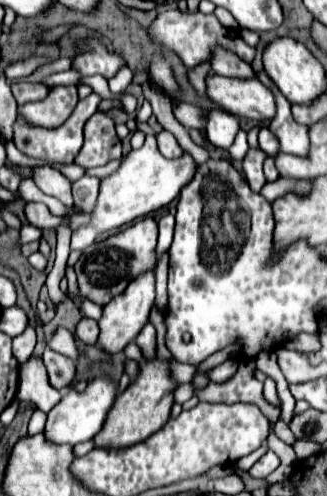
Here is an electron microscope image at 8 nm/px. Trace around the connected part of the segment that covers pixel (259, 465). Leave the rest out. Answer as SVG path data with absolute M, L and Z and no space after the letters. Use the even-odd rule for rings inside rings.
M267 451L249 471L251 477L255 479L265 479L269 473L273 473L279 467L279 457L273 451Z

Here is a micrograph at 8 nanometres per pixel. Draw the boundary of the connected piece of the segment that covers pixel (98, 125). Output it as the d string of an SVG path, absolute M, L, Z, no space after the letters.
M95 113L85 125L85 143L75 163L89 169L103 167L113 159L121 159L121 139L117 137L115 123L105 113Z

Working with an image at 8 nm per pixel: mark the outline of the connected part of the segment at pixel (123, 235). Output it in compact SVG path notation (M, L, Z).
M145 217L131 227L111 235L93 247L85 249L75 263L79 297L91 299L93 303L105 307L115 295L121 295L131 279L149 271L155 265L155 245L157 245L157 223L153 217Z

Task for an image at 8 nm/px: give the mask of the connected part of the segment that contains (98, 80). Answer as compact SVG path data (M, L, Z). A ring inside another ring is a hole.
M93 75L93 77L85 77L81 83L87 83L89 87L93 87L93 91L101 97L101 99L115 99L115 95L109 91L107 87L107 79L101 75Z

